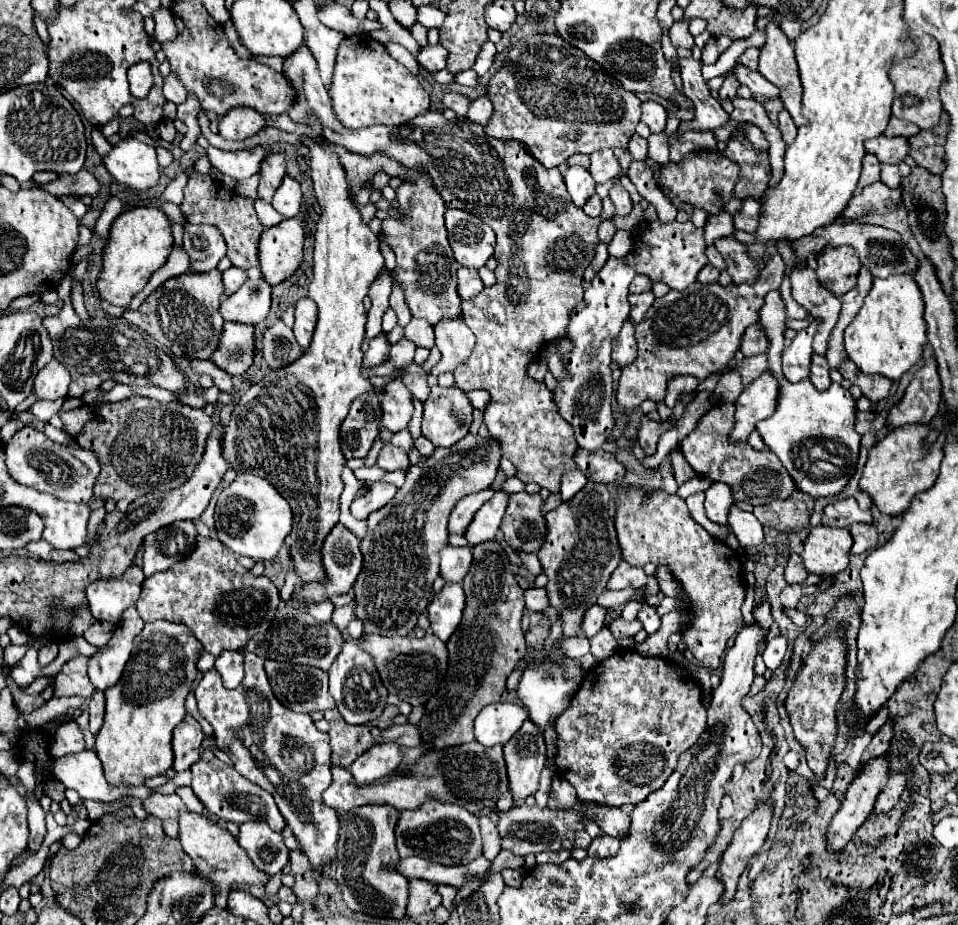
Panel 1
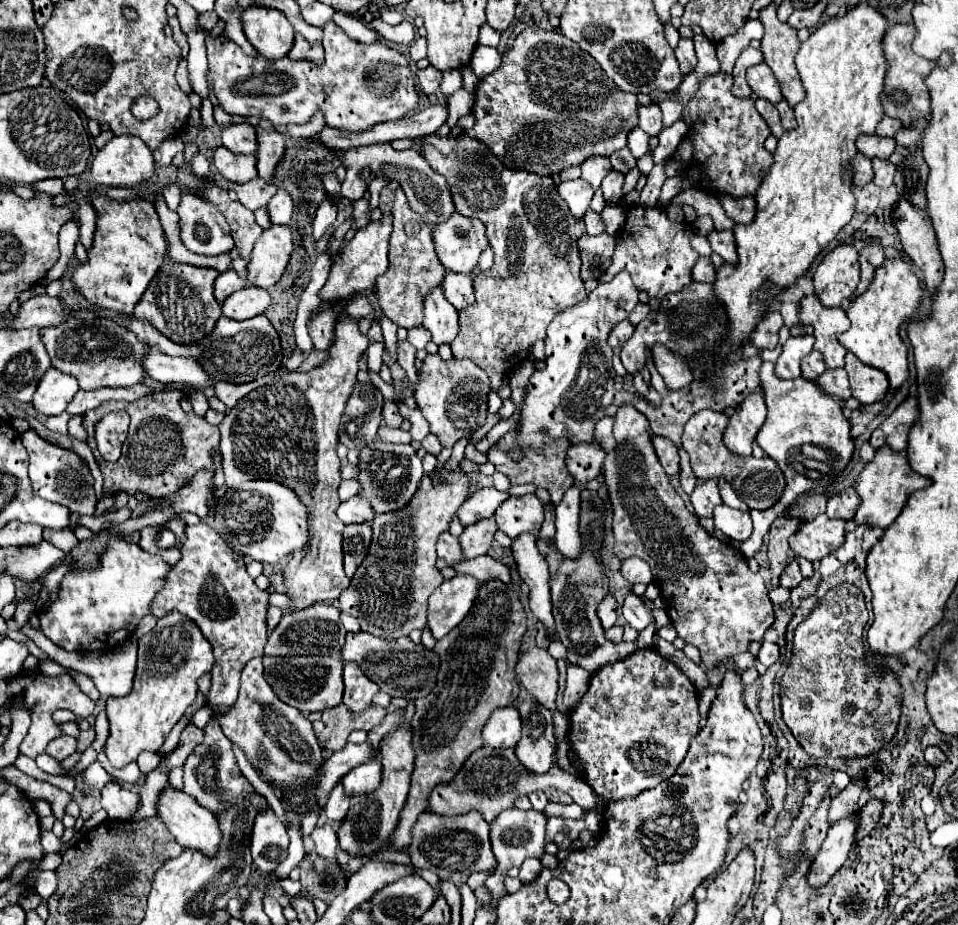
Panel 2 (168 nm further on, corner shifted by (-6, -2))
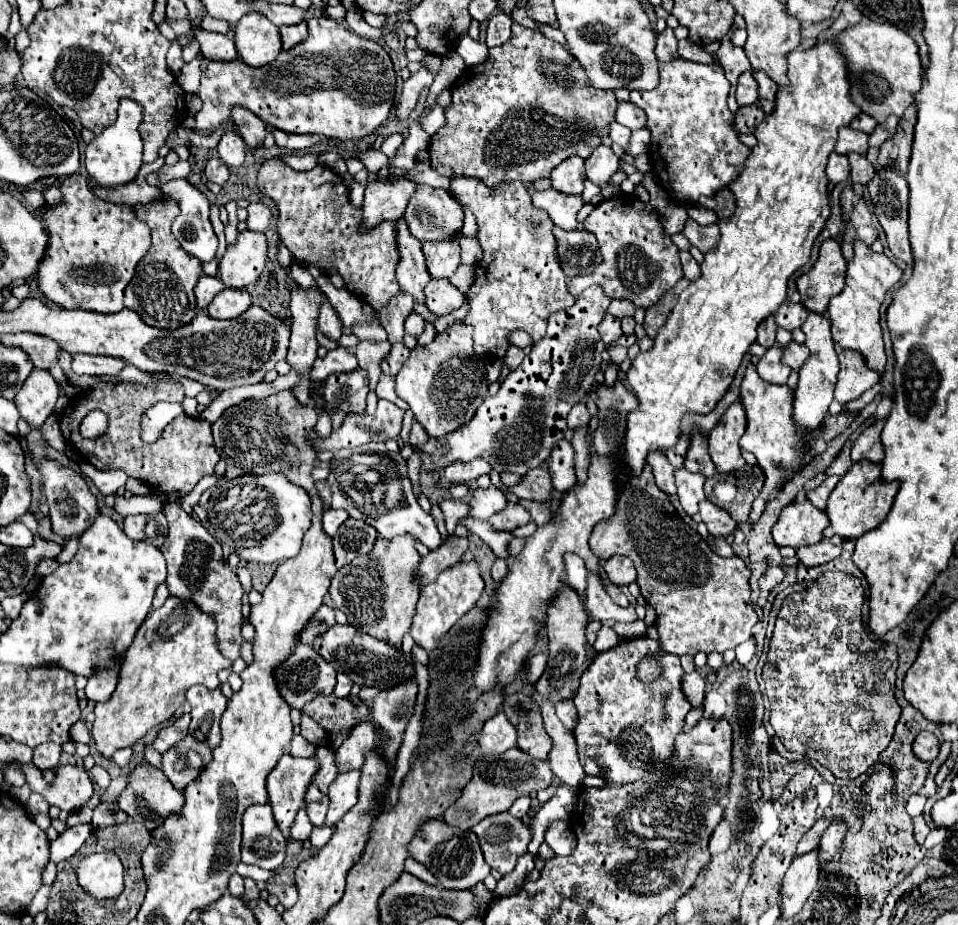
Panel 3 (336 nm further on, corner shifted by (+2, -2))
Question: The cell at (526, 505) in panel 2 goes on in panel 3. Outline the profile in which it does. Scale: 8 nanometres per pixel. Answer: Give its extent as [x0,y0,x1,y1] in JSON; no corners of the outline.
[490,503,530,531]

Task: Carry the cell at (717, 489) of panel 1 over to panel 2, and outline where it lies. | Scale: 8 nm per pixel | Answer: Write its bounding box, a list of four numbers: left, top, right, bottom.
[690,479,722,517]

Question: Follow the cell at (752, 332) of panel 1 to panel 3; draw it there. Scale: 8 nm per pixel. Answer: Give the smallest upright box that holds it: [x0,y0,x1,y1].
[756,317,776,349]

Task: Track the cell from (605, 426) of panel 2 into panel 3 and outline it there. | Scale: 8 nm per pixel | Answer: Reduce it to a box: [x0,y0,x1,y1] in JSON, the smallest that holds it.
[568,403,590,429]

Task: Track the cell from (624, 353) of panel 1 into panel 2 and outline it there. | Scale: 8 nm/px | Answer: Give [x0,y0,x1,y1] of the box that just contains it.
[608,319,634,347]

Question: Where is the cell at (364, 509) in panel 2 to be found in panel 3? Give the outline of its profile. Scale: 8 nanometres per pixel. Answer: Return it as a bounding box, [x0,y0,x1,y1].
[322,509,348,537]

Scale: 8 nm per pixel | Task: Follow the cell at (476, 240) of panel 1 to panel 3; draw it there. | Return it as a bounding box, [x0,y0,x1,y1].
[422,237,460,279]

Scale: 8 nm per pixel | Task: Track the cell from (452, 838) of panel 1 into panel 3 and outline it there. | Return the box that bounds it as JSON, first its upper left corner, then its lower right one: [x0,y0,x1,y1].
[408,819,490,889]

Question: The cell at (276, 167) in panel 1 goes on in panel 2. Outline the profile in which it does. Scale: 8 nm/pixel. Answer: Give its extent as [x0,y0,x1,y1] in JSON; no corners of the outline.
[256,119,286,183]

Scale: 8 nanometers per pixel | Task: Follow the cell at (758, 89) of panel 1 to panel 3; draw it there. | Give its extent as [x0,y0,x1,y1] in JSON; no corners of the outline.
[736,71,758,105]

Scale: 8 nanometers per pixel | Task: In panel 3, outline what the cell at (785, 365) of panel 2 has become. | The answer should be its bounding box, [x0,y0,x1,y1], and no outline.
[756,345,790,385]

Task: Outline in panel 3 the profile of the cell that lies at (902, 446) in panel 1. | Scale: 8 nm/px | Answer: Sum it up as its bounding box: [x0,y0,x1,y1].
[824,461,898,539]

